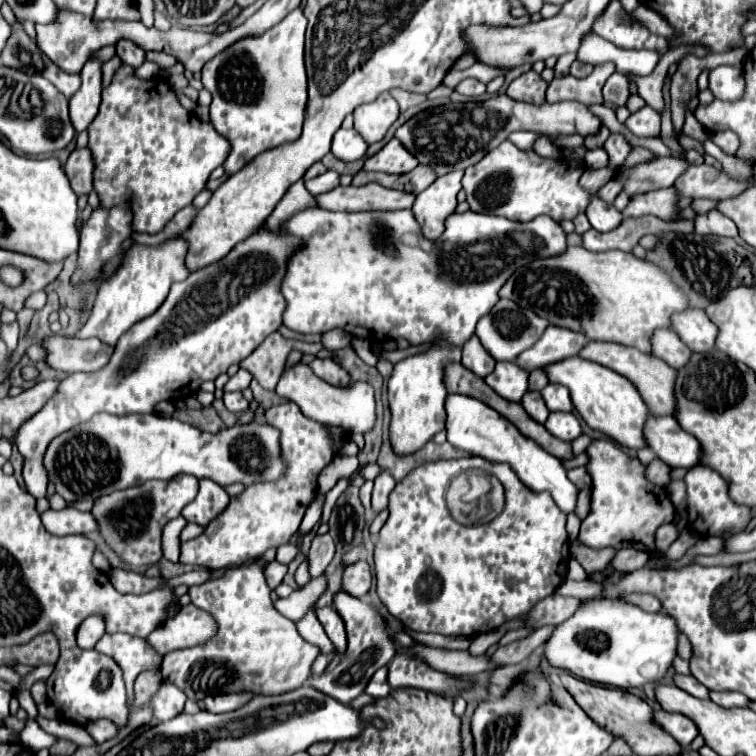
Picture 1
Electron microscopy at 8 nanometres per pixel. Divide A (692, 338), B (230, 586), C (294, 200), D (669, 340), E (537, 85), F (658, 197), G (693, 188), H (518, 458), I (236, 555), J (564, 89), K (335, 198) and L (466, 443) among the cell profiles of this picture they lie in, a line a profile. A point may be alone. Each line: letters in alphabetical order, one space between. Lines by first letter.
A
B
C
D
E
F
G
H L
I
J
K

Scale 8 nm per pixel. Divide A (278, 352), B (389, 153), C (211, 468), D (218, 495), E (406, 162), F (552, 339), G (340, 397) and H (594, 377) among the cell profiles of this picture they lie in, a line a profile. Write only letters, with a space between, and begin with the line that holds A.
A
B E
C
D
F
G
H

